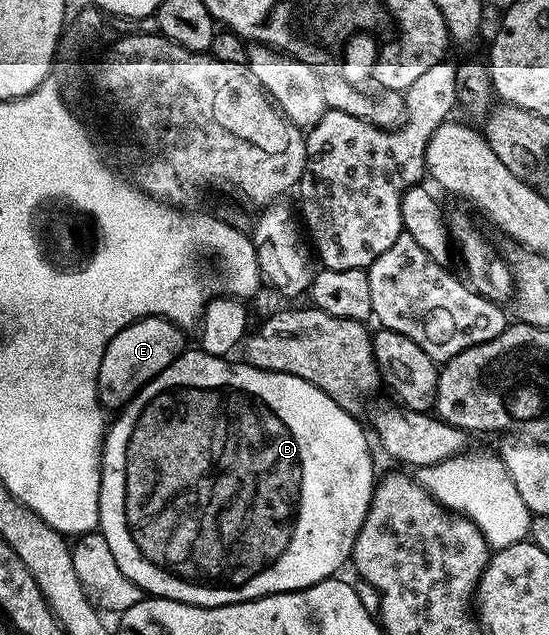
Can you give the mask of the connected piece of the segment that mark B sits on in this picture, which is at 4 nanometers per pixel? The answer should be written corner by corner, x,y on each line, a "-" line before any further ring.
203,351
183,352
170,366
165,367
158,375
147,383
125,406
123,406
114,422
109,422
104,433
102,442
102,478
100,479
100,503
98,504
98,524
104,539
108,541
108,546
112,549
112,556
116,559
116,565
134,584
151,597
167,597
173,601
183,601
189,605
202,605
206,609
213,609
217,605
228,606
241,601
257,601
259,597
267,597
269,593
293,593
297,589
307,589
313,585
320,585
331,580
330,577
342,564
351,560
356,543
356,535
368,515
368,507
372,503
374,486
376,484
376,472
374,473
374,461
370,458
370,445
366,442
366,433
362,430
359,418
348,410
340,408
331,397
320,387
300,379
296,375
287,373
273,373
267,369
257,369
255,365
247,365
232,361
223,357
213,357
212,354

